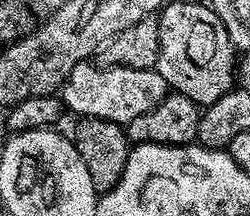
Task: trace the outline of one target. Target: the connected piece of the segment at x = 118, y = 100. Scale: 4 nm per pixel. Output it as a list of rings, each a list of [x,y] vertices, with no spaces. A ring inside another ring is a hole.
[[[90,61],[79,62],[77,68],[61,87],[61,101],[68,111],[79,114],[80,119],[96,118],[126,124],[137,120],[143,112],[152,110],[162,98],[167,97],[169,87],[158,69],[134,70],[124,66],[100,68]]]

